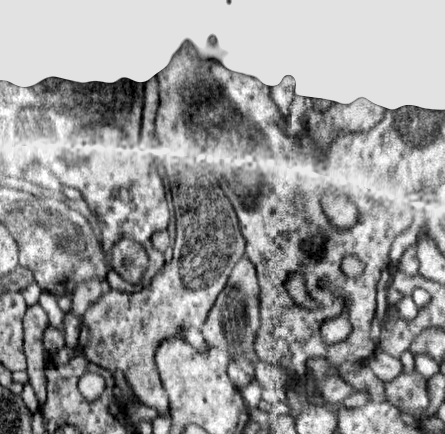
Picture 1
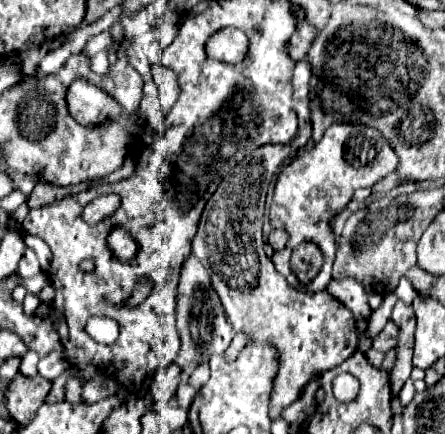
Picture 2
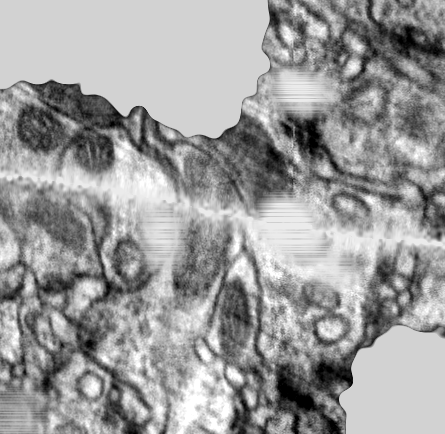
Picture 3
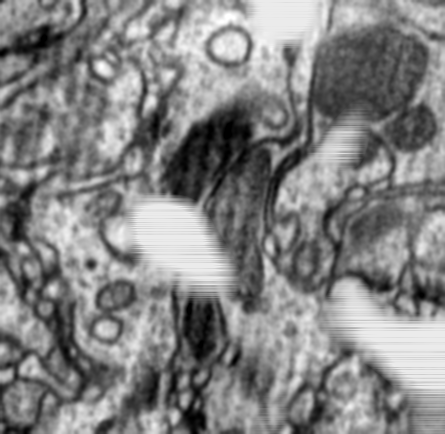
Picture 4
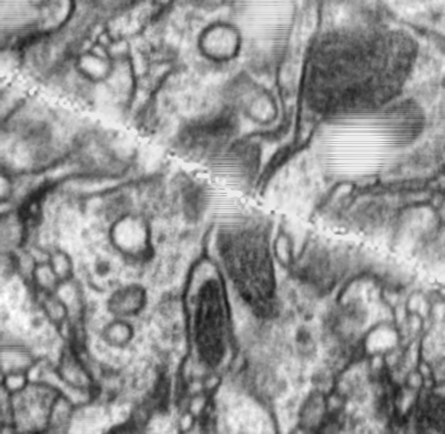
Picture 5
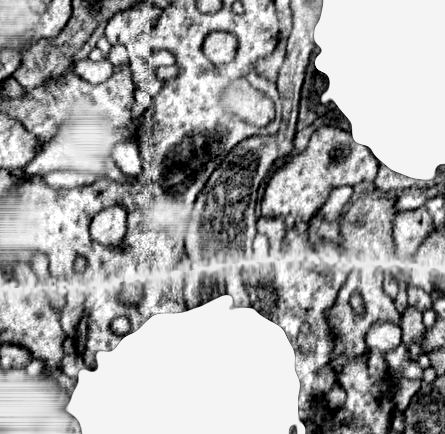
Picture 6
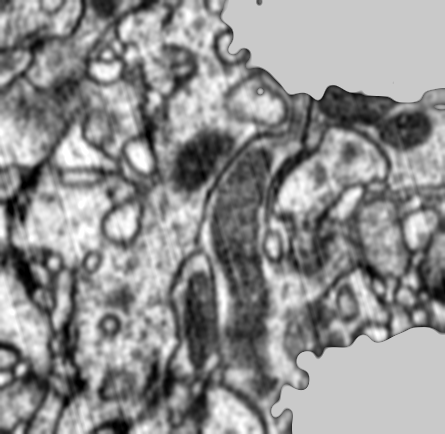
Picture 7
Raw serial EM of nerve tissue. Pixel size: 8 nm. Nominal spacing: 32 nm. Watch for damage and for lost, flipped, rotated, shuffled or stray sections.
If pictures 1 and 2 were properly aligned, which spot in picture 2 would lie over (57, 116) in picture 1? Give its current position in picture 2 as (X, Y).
(395, 114)

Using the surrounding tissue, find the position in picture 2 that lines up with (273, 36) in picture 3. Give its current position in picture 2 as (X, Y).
(180, 35)

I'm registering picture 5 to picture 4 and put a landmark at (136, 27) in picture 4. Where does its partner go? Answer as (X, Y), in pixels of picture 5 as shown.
(125, 22)

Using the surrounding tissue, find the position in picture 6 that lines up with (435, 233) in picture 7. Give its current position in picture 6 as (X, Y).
(423, 234)

